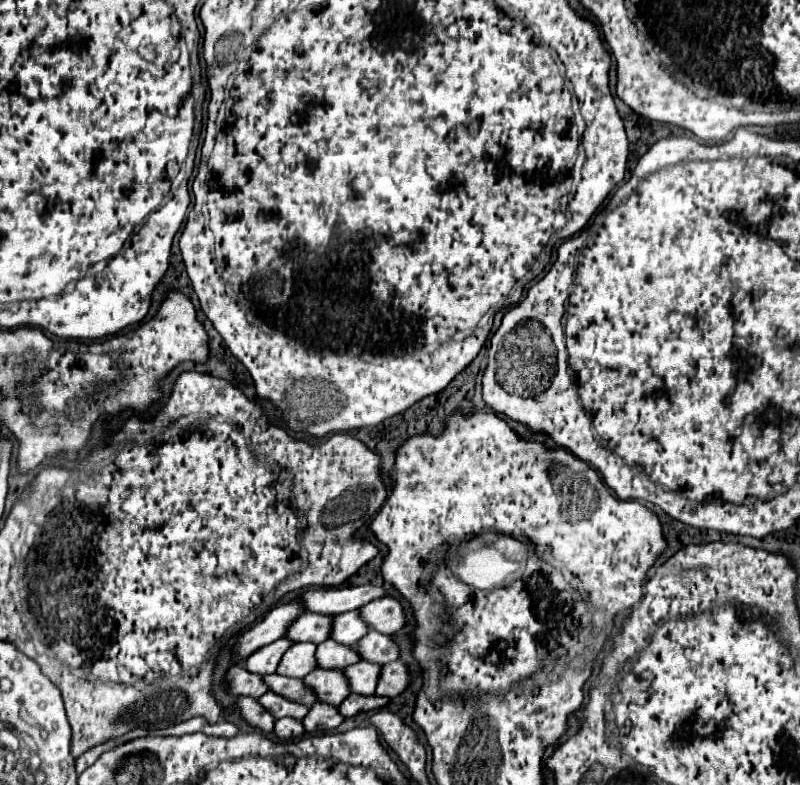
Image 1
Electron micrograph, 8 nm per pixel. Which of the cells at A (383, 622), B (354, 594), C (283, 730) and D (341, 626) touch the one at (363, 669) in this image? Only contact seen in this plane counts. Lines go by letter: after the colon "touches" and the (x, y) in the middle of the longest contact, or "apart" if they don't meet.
A: apart
B: apart
C: apart
D: apart

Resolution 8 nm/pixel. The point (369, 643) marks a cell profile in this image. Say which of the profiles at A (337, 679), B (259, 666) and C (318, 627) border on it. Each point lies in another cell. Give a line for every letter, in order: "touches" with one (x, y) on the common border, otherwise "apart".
A: apart
B: apart
C: apart

